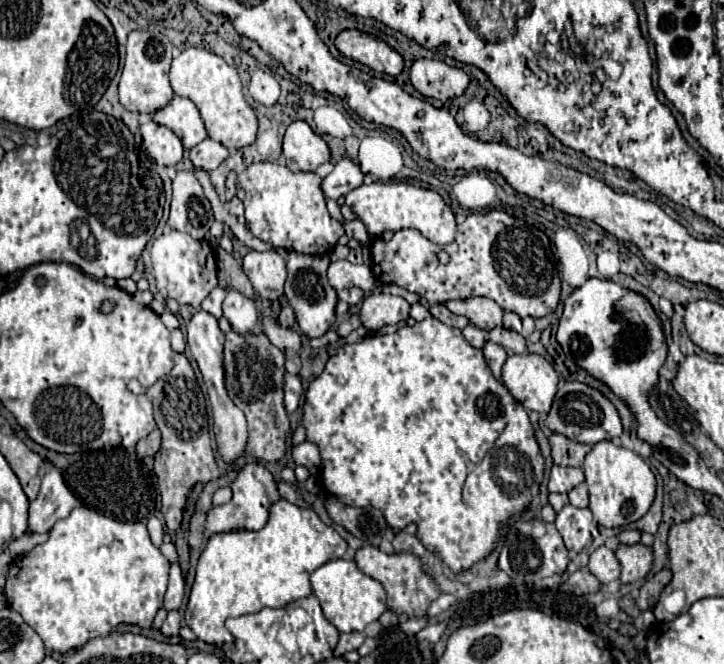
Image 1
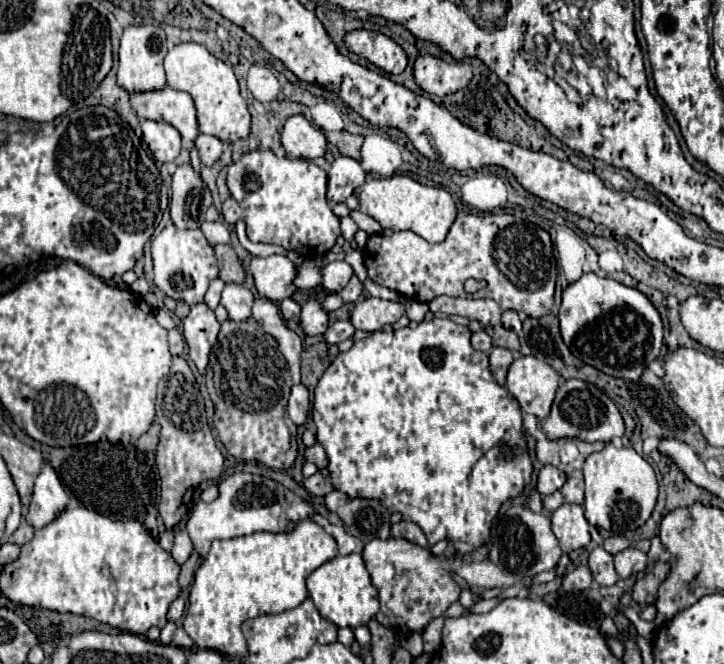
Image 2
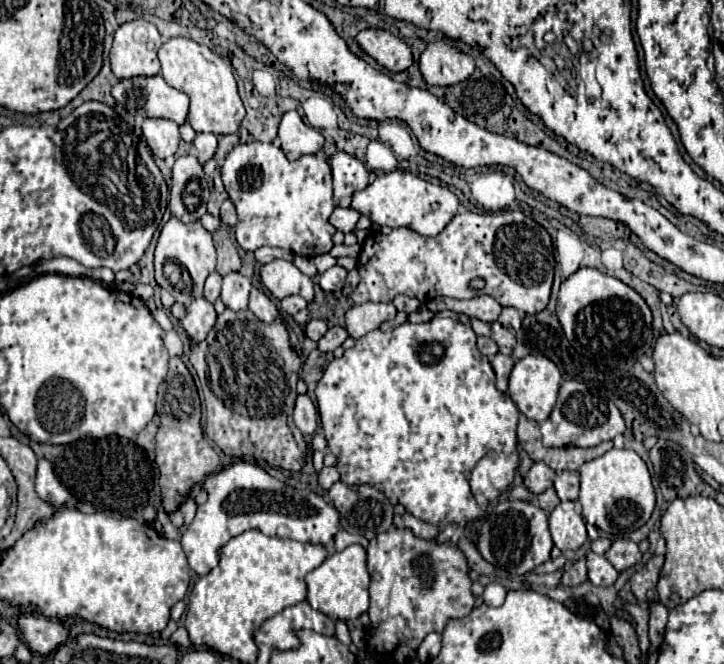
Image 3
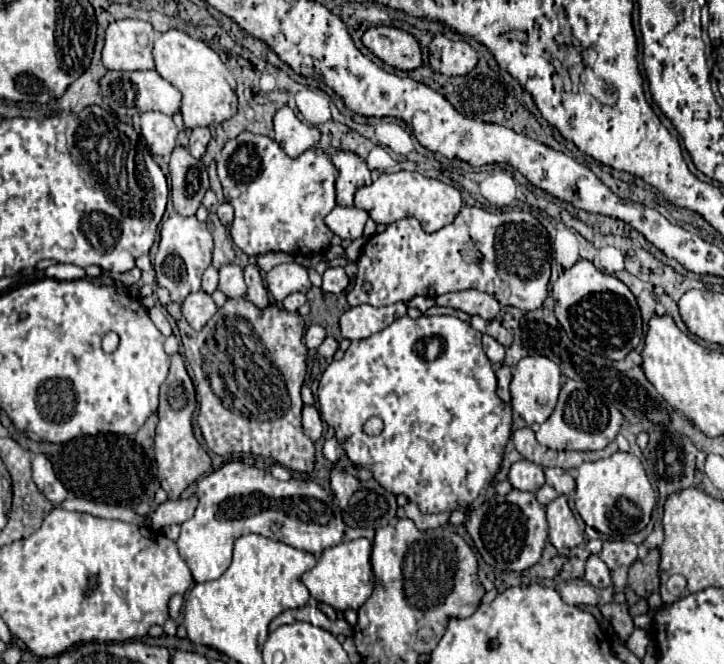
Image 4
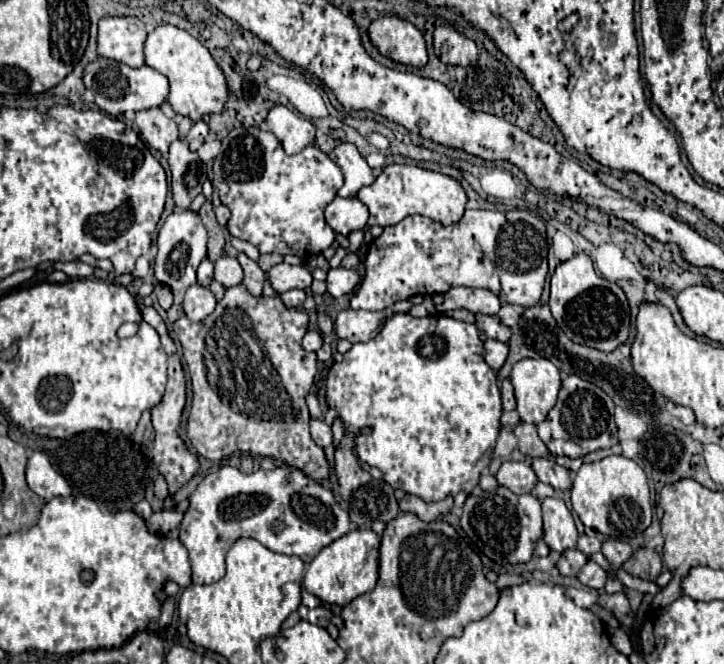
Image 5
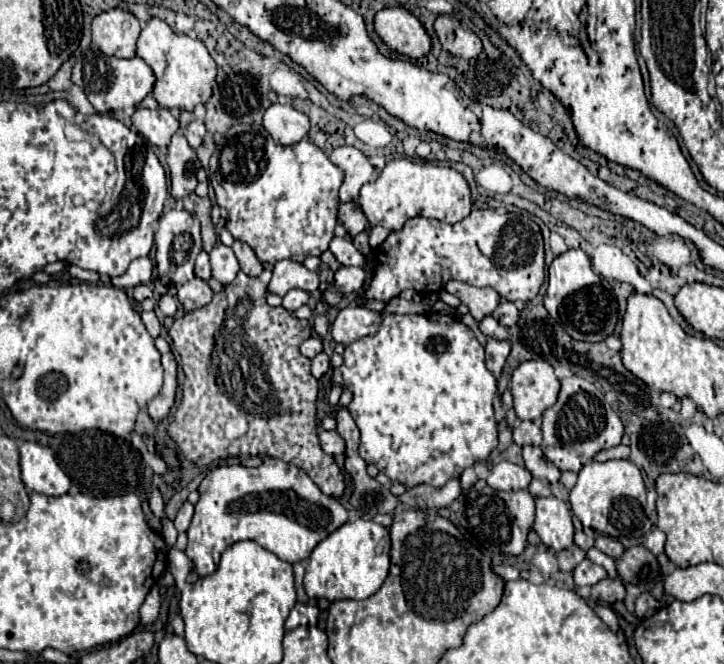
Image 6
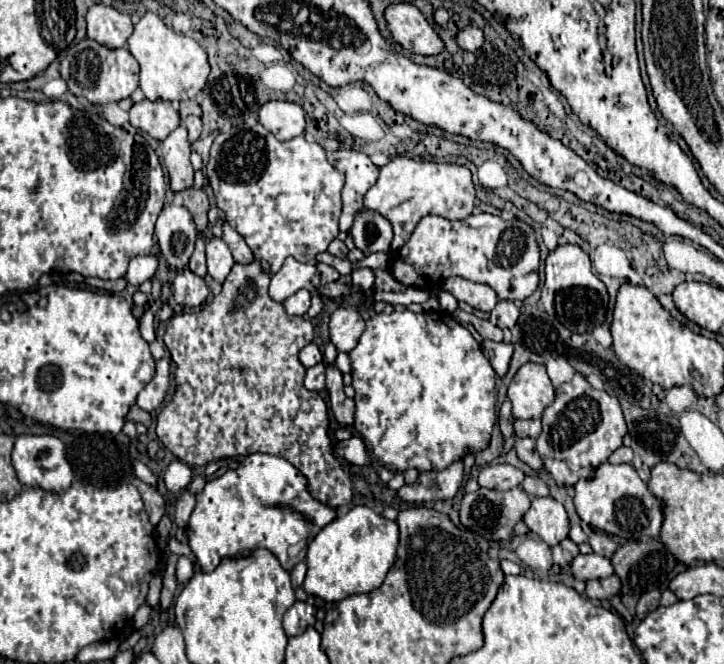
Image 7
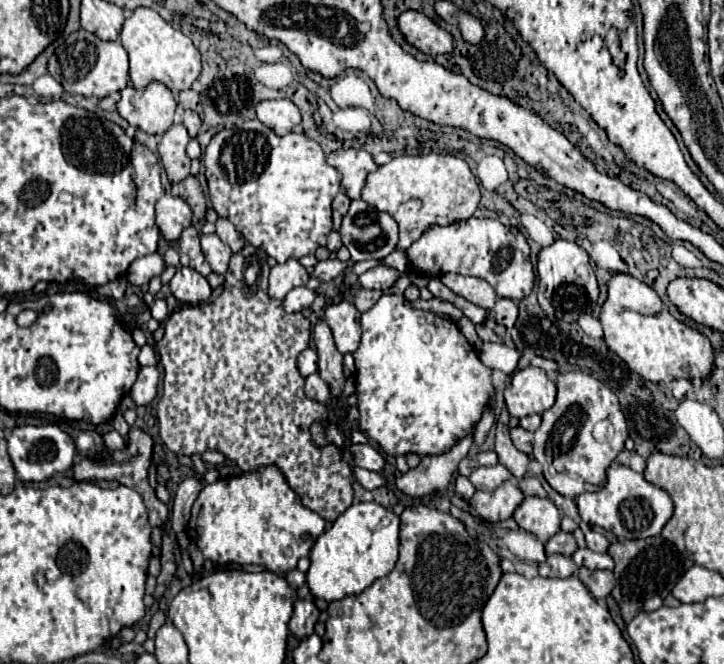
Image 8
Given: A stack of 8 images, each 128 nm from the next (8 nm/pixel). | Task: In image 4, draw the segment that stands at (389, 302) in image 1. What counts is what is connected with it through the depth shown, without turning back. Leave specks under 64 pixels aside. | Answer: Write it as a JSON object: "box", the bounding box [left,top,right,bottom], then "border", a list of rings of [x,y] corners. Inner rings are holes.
{"box":[340,304,394,340],"border":[[[360,304],[342,314],[340,332],[348,340],[364,340],[392,324],[394,318],[394,306],[374,308],[370,304]]]}

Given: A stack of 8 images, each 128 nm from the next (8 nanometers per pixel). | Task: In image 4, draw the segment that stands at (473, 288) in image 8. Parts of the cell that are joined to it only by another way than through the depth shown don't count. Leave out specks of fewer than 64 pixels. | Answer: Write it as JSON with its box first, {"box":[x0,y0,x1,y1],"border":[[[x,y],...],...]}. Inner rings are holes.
{"box":[436,290,500,320],"border":[[[464,290],[464,292],[450,292],[436,298],[436,306],[450,306],[462,310],[470,316],[478,314],[484,320],[494,320],[500,312],[500,304],[494,296],[480,292],[480,290]]]}

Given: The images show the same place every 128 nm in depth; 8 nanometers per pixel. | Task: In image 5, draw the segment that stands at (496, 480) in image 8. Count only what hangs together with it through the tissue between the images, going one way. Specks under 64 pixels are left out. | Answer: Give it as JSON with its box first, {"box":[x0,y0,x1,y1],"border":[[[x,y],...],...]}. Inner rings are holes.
{"box":[496,462,538,494],"border":[[[504,462],[496,474],[498,482],[510,488],[514,494],[532,492],[538,484],[538,476],[534,474],[530,462]]]}

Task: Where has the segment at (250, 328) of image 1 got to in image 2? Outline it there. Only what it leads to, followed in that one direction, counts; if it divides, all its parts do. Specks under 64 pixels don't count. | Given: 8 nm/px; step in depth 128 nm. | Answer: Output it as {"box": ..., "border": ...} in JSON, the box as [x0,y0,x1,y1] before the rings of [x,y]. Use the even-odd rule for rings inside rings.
{"box":[222,284,254,322],"border":[[[226,284],[222,292],[222,306],[228,310],[230,318],[240,322],[250,318],[254,296],[244,284]]]}

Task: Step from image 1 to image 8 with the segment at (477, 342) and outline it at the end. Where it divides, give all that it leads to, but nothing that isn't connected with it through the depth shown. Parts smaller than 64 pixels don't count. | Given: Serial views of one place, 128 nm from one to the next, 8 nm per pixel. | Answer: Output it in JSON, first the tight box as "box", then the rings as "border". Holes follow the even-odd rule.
{"box":[480,342,520,374],"border":[[[484,342],[480,350],[480,360],[488,368],[502,370],[504,374],[512,374],[516,370],[520,354],[514,348],[508,347],[503,343]]]}

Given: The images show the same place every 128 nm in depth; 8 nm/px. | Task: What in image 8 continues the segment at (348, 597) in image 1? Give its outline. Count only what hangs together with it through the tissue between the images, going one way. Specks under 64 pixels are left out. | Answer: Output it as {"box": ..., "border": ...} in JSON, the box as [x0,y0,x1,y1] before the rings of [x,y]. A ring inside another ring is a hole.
{"box":[306,502,398,602],"border":[[[376,502],[352,504],[322,536],[318,536],[310,550],[310,568],[306,572],[310,594],[334,602],[350,594],[360,594],[374,580],[386,576],[398,560],[398,524],[398,516]],[[382,518],[390,522],[382,526]]]}

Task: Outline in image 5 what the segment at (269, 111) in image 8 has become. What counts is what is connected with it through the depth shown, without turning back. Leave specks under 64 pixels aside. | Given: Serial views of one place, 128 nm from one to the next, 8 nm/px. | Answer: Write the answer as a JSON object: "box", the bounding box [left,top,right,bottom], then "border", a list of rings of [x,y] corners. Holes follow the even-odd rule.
{"box":[266,106,314,154],"border":[[[274,106],[266,122],[270,126],[270,132],[278,138],[284,152],[288,154],[298,154],[308,144],[314,144],[314,124],[286,106]]]}

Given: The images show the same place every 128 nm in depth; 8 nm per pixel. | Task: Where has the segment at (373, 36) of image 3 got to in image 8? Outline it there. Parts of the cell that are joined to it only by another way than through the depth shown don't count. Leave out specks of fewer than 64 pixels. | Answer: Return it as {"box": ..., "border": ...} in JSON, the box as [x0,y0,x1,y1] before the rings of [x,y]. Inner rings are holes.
{"box":[398,10,454,56],"border":[[[404,10],[398,16],[398,30],[404,34],[408,44],[412,44],[424,54],[438,56],[452,52],[454,48],[452,36],[416,10]]]}

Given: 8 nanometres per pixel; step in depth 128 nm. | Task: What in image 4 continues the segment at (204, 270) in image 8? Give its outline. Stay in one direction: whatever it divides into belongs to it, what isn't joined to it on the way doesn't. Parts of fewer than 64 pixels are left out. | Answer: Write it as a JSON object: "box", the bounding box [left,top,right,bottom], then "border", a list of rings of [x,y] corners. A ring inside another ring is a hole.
{"box":[202,266,218,294],"border":[[[210,266],[202,276],[202,290],[212,294],[216,288],[218,288],[218,270],[214,266]]]}

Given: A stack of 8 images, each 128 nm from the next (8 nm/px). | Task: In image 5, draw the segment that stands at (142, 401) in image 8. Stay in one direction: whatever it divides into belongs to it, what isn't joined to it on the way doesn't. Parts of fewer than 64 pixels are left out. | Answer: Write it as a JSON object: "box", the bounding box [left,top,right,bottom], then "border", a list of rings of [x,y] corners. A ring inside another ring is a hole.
{"box":[152,354,200,496],"border":[[[172,354],[168,358],[168,384],[166,384],[164,398],[162,398],[162,402],[158,406],[152,408],[152,424],[154,424],[154,430],[156,430],[156,440],[154,440],[154,450],[152,450],[154,464],[156,464],[158,472],[166,478],[170,496],[174,496],[184,484],[188,484],[190,478],[200,468],[198,456],[194,456],[186,448],[184,440],[180,438],[180,420],[182,420],[184,406],[186,406],[186,378],[184,378],[184,370],[182,370],[178,354]]]}

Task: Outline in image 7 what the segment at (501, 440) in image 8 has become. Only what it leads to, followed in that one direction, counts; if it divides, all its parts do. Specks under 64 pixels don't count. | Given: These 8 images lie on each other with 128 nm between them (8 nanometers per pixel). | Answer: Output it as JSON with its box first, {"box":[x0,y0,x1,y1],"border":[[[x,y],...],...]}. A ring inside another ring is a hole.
{"box":[498,398,514,438],"border":[[[506,398],[502,408],[500,408],[500,414],[498,414],[498,424],[500,424],[500,430],[502,434],[508,438],[514,434],[512,430],[512,424],[514,424],[514,416],[512,416],[512,406],[510,406],[510,400]]]}

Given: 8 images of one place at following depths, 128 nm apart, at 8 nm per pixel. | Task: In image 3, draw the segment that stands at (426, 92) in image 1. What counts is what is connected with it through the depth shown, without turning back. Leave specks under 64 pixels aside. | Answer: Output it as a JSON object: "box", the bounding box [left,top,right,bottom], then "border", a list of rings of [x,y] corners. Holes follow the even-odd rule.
{"box":[420,42,474,86],"border":[[[434,42],[420,56],[420,72],[428,86],[452,86],[474,72],[474,58],[444,42]]]}

